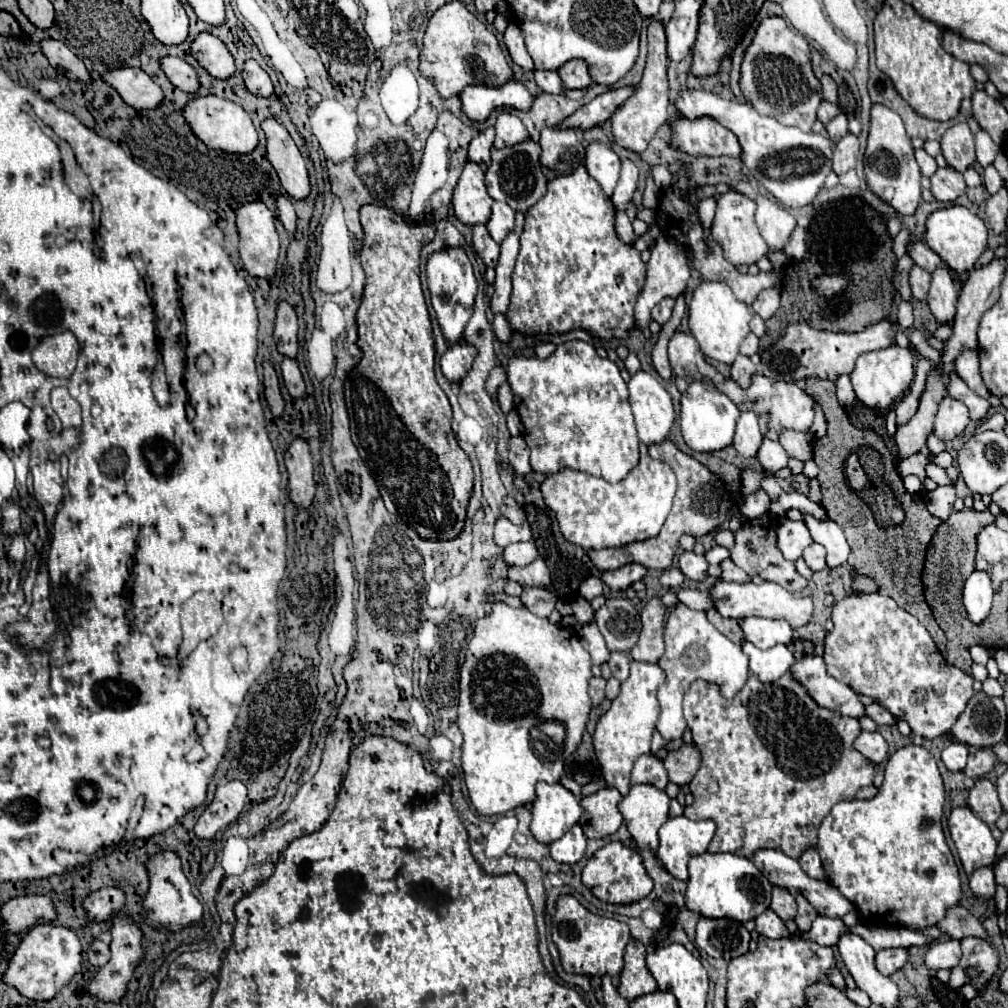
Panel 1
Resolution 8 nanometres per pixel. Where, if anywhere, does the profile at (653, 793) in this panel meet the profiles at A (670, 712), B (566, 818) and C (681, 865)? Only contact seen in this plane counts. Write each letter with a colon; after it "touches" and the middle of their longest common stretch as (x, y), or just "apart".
A: apart
B: apart
C: touches (658, 834)

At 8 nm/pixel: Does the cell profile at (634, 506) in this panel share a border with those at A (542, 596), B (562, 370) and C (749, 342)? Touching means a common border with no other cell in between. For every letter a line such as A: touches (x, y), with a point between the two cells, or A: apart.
A: apart
B: touches (594, 475)
C: apart

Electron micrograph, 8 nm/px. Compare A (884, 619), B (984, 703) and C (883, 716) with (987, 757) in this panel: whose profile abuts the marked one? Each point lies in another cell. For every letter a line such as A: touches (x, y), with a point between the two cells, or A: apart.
A: apart
B: touches (985, 746)
C: apart

